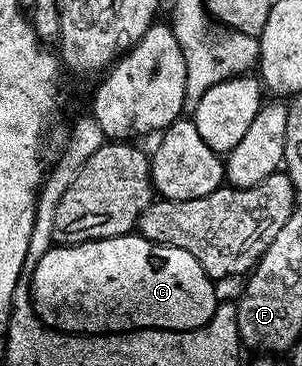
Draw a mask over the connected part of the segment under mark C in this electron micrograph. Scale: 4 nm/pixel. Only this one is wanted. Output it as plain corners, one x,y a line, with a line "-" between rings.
138,235
125,237
110,237
100,241
86,241
80,245
55,245
37,263
37,267
29,274
31,278
31,300
35,306
35,313
43,320
43,324
50,329
58,329
60,333
81,333
84,335
102,335
104,333
122,333
137,329
170,329
172,331
186,331
199,329
214,315
217,298
212,278
207,276
206,271
197,263
193,255
181,251
181,247
169,247
158,245
152,241
146,241

